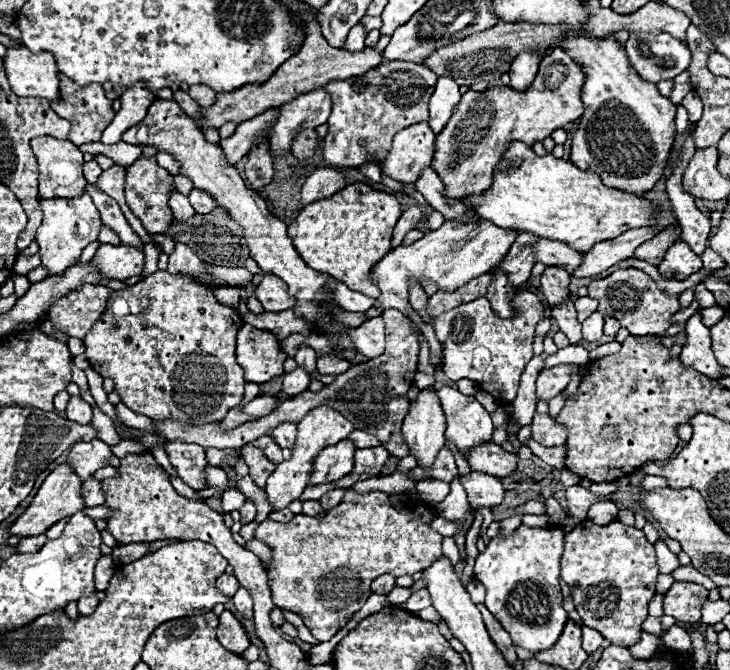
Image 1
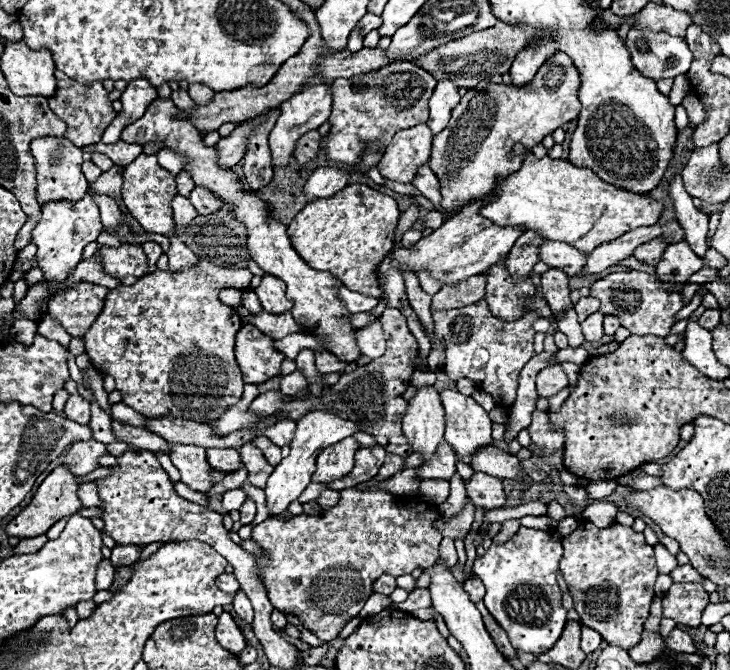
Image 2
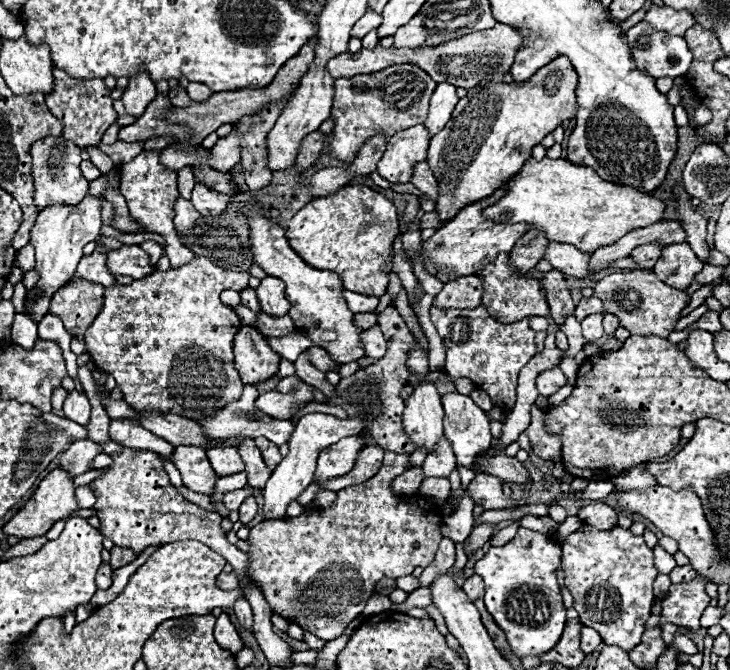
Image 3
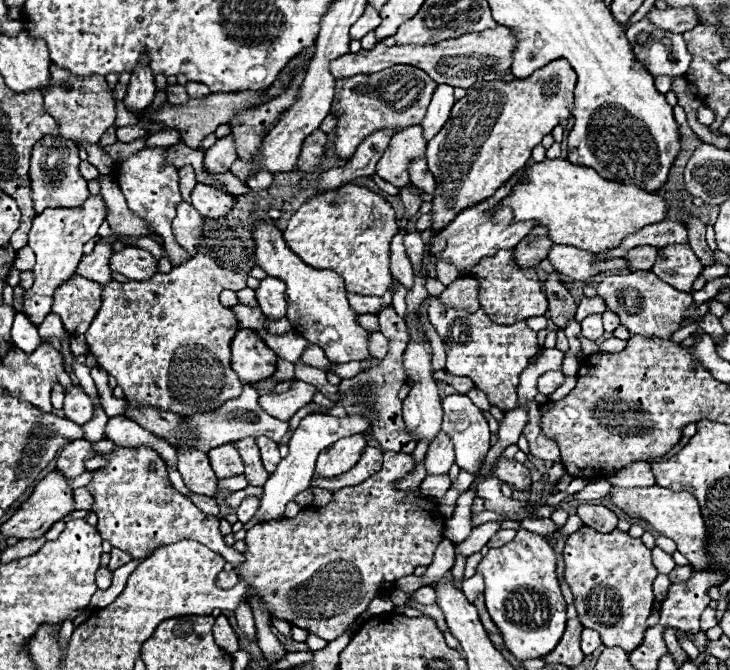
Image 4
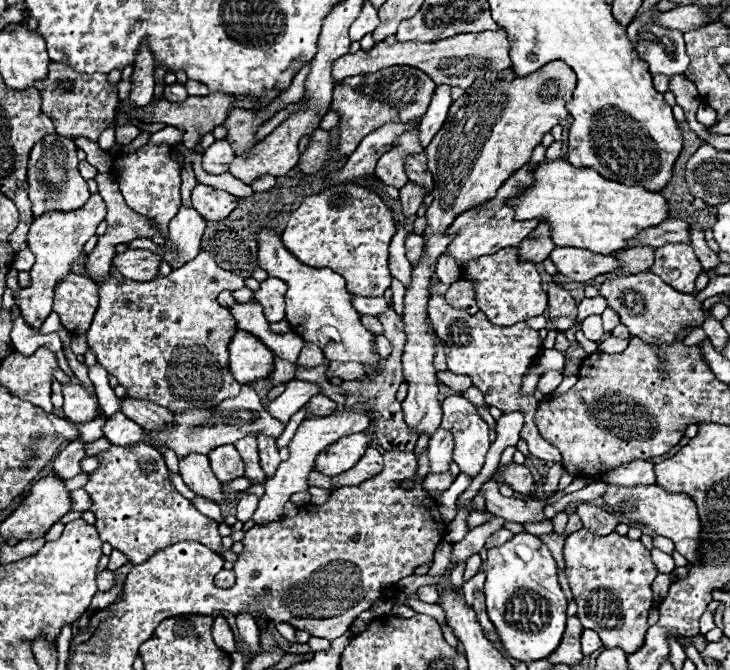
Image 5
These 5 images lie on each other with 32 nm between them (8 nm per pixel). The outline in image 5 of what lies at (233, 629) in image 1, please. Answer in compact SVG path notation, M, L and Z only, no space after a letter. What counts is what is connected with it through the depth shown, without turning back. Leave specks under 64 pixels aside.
M218 616L214 620L214 626L212 626L212 636L214 636L214 642L224 650L224 652L236 652L236 640L234 640L234 634L226 622L224 616Z

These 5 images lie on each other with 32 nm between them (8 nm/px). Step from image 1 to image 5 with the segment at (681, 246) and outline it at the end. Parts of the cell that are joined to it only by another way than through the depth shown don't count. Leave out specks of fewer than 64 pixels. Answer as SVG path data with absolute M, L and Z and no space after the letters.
M668 244L654 252L654 264L650 272L658 274L666 284L680 292L692 292L694 280L702 272L690 244Z

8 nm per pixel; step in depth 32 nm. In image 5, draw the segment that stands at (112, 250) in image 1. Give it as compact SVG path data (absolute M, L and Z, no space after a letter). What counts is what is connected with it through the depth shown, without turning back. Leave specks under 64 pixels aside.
M124 250L112 258L112 266L122 272L128 280L152 280L158 274L160 256L152 254L150 250Z

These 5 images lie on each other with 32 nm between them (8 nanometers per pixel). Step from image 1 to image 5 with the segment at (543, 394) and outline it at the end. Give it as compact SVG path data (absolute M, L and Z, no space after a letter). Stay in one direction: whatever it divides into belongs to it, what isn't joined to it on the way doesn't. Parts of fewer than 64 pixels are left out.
M550 370L550 372L546 372L546 374L540 376L538 390L540 390L542 394L552 394L552 392L558 388L560 380L562 380L562 378L560 378L560 372L558 372L558 370Z

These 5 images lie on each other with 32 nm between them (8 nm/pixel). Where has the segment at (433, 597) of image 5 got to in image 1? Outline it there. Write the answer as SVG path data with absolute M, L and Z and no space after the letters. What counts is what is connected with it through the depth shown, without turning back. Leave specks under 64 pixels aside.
M426 588L414 592L414 594L408 598L408 602L400 604L400 608L402 608L402 610L408 610L408 612L418 612L418 610L424 610L424 608L428 608L428 606L430 606L430 594L428 594Z

